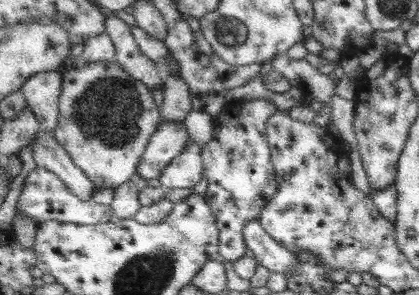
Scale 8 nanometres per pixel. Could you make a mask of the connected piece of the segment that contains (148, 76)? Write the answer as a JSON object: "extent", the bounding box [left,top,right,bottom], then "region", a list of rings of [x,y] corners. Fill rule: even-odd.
{"extent":[106,16,163,90],"region":[[[113,16],[107,17],[106,27],[106,33],[113,39],[117,51],[116,61],[130,75],[145,82],[151,90],[156,88],[163,90],[162,67],[143,54],[129,24],[123,19]]]}

